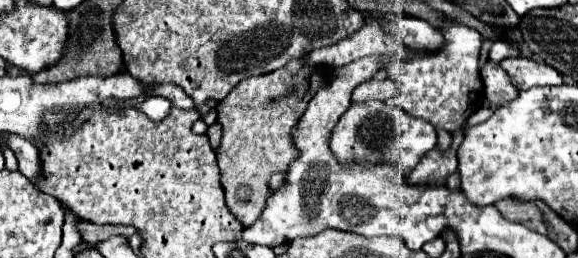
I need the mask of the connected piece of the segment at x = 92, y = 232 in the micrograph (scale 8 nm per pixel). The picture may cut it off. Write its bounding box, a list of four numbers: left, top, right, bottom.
[77,221,135,241]

